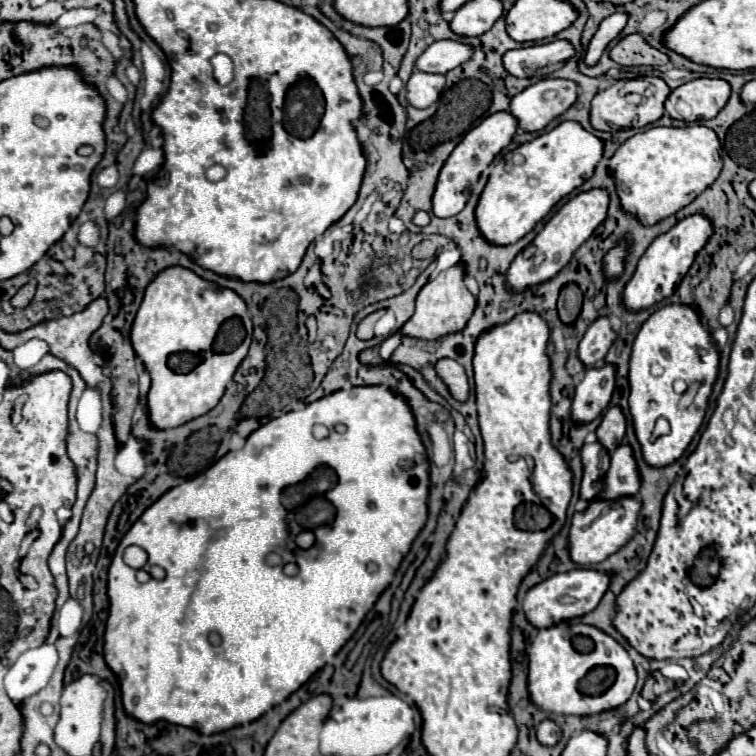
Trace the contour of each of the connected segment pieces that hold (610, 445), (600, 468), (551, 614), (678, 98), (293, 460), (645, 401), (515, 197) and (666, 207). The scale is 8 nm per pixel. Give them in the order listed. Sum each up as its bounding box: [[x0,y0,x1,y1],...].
[[596,408,626,452],[580,444,610,500],[522,568,608,630],[664,78,730,122],[104,388,430,734],[628,304,718,468],[476,122,604,246],[610,124,722,226]]

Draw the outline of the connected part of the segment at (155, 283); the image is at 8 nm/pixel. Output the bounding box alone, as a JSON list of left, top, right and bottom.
[130,268,252,430]

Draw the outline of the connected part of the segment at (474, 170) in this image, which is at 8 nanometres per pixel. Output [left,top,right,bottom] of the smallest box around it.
[432,112,518,218]

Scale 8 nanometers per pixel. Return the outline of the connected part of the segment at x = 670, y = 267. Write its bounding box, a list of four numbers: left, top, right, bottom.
[620,214,712,312]

